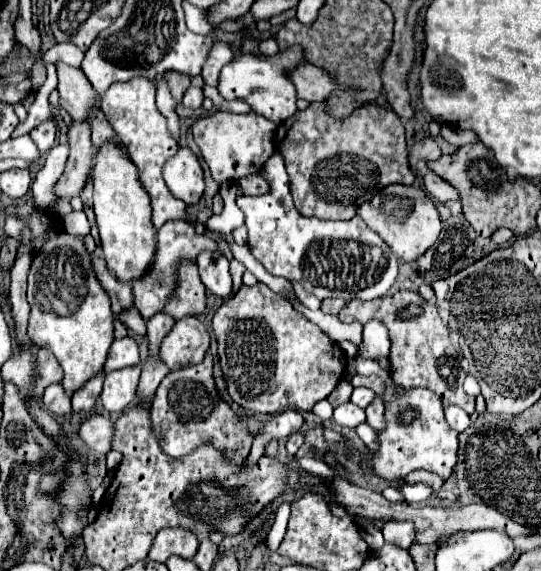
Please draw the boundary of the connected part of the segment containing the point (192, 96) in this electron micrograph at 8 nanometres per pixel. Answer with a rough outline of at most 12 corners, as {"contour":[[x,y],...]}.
{"contour":[[189,87],[181,99],[181,107],[199,109],[203,91]]}

